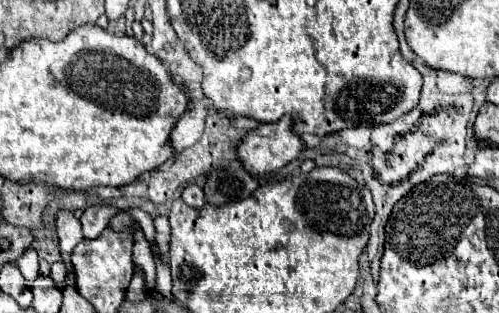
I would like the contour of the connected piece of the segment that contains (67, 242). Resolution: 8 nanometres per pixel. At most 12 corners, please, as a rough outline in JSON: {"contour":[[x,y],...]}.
{"contour":[[69,211],[57,213],[57,235],[67,283],[75,283],[71,251],[83,239],[79,219]]}

